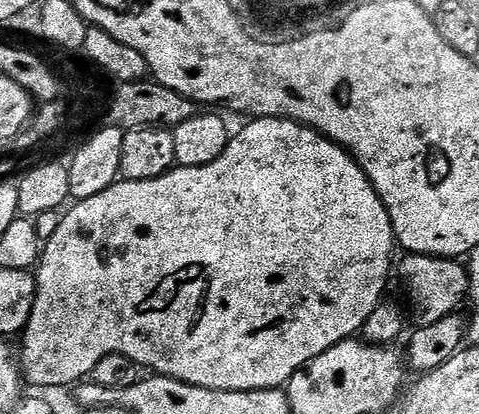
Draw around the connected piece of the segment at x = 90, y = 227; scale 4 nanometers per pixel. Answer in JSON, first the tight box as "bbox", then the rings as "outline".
{"bbox":[18,119,394,391],"outline":[[[252,119],[245,123],[248,124],[237,135],[235,132],[229,138],[222,157],[218,157],[218,161],[210,161],[210,165],[202,165],[201,167],[182,167],[177,165],[162,177],[151,179],[150,181],[130,181],[129,179],[117,181],[110,185],[108,189],[103,189],[102,193],[97,193],[94,197],[90,197],[88,202],[73,202],[63,212],[64,220],[62,225],[58,225],[58,230],[55,231],[54,237],[50,237],[43,244],[38,270],[35,272],[36,300],[32,310],[32,320],[24,328],[22,338],[19,340],[21,343],[20,351],[18,347],[18,366],[23,378],[27,382],[29,379],[36,386],[33,388],[44,389],[40,387],[68,386],[71,388],[73,385],[87,380],[91,376],[94,365],[98,365],[98,361],[102,361],[102,357],[110,357],[110,353],[122,353],[126,357],[133,359],[136,363],[139,363],[141,368],[148,370],[149,367],[149,372],[167,375],[169,379],[177,379],[183,383],[198,385],[206,389],[214,389],[215,391],[261,391],[271,387],[280,389],[287,384],[295,371],[301,371],[314,357],[326,353],[326,349],[338,345],[342,340],[359,336],[363,332],[370,313],[374,313],[374,309],[385,298],[384,286],[388,283],[388,270],[391,267],[393,270],[394,267],[394,261],[392,265],[394,236],[392,226],[390,225],[390,217],[386,213],[386,209],[382,205],[374,185],[368,180],[364,170],[352,160],[352,156],[343,147],[339,147],[337,143],[333,143],[332,140],[327,139],[324,135],[318,134],[312,127],[303,127],[301,123],[295,123],[292,119]]]}

